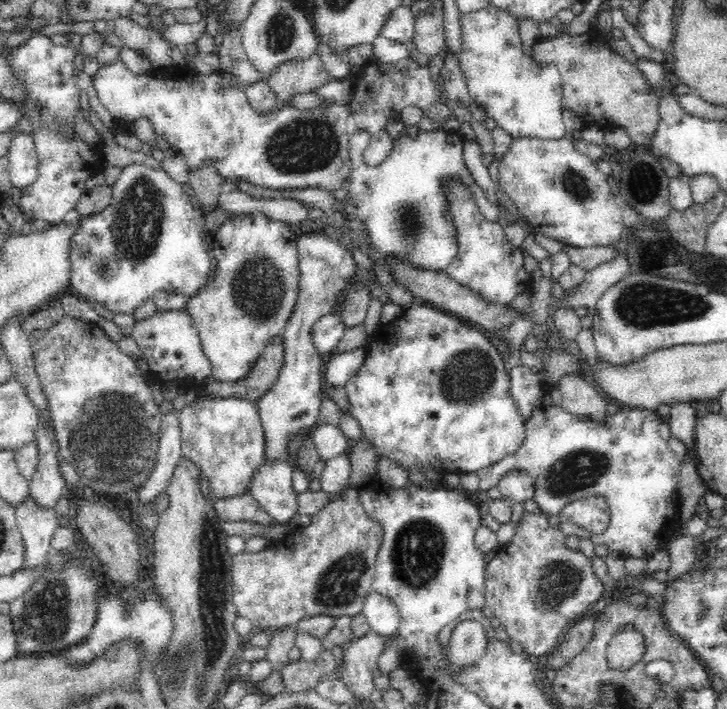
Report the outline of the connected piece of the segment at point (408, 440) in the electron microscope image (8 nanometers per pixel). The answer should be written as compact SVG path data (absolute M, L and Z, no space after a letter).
M415 306L386 325L379 325L365 346L365 358L356 372L349 377L345 384L345 391L349 400L349 413L358 421L365 440L374 446L378 456L392 458L400 468L410 472L420 472L422 468L433 468L443 473L478 472L481 468L494 465L506 456L515 455L523 446L525 437L524 419L520 415L514 396L511 395L511 380L505 370L502 356L490 344L486 336L482 336L472 326L462 324L456 316L438 312L433 306Z

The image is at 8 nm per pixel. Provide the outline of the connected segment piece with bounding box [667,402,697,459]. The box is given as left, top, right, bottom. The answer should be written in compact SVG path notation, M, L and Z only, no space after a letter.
M676 402L672 404L670 417L667 420L671 434L684 443L690 459L693 459L693 429L697 419L694 408L694 404L690 402Z

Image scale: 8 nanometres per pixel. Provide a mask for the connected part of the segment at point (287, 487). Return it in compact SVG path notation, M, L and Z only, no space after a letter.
M292 461L276 462L272 466L262 462L247 488L274 523L288 523L299 510L298 494L292 489L293 466Z

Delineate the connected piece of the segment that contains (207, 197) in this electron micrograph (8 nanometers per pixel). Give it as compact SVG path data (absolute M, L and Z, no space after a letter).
M207 163L191 171L189 178L190 186L194 190L198 202L202 204L202 208L208 213L210 210L219 209L218 198L224 192L225 179L217 164Z

